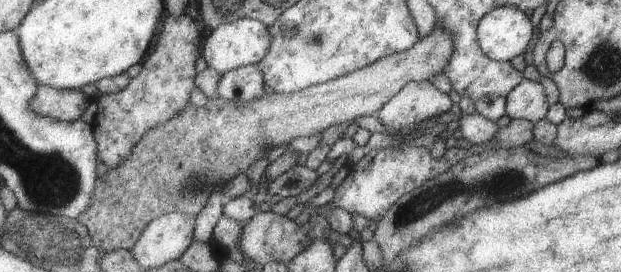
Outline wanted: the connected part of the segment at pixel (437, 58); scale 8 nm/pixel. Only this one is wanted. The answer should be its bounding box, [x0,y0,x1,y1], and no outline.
[79,18,454,251]

